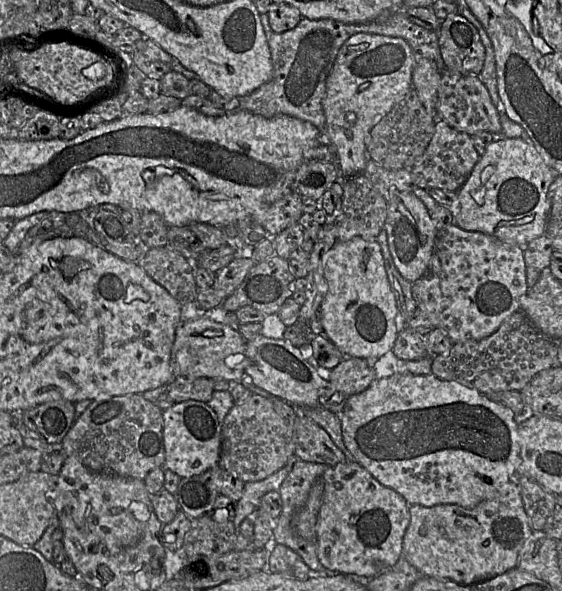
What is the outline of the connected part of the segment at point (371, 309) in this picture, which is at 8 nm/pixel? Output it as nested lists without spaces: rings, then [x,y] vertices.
[[[354,237],[349,241],[337,241],[327,254],[323,275],[327,292],[321,304],[323,334],[345,357],[365,359],[373,365],[376,360],[394,347],[398,332],[404,328],[404,319],[399,313],[394,293],[388,281],[380,245]]]

